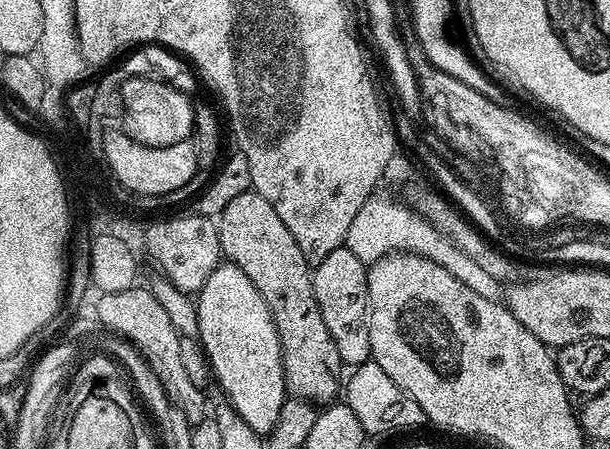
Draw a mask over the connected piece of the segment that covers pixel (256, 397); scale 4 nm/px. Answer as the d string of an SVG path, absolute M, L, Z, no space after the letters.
M222 263L196 294L195 308L197 337L222 391L229 396L228 404L256 433L272 433L285 408L287 390L281 340L263 295L237 265Z

